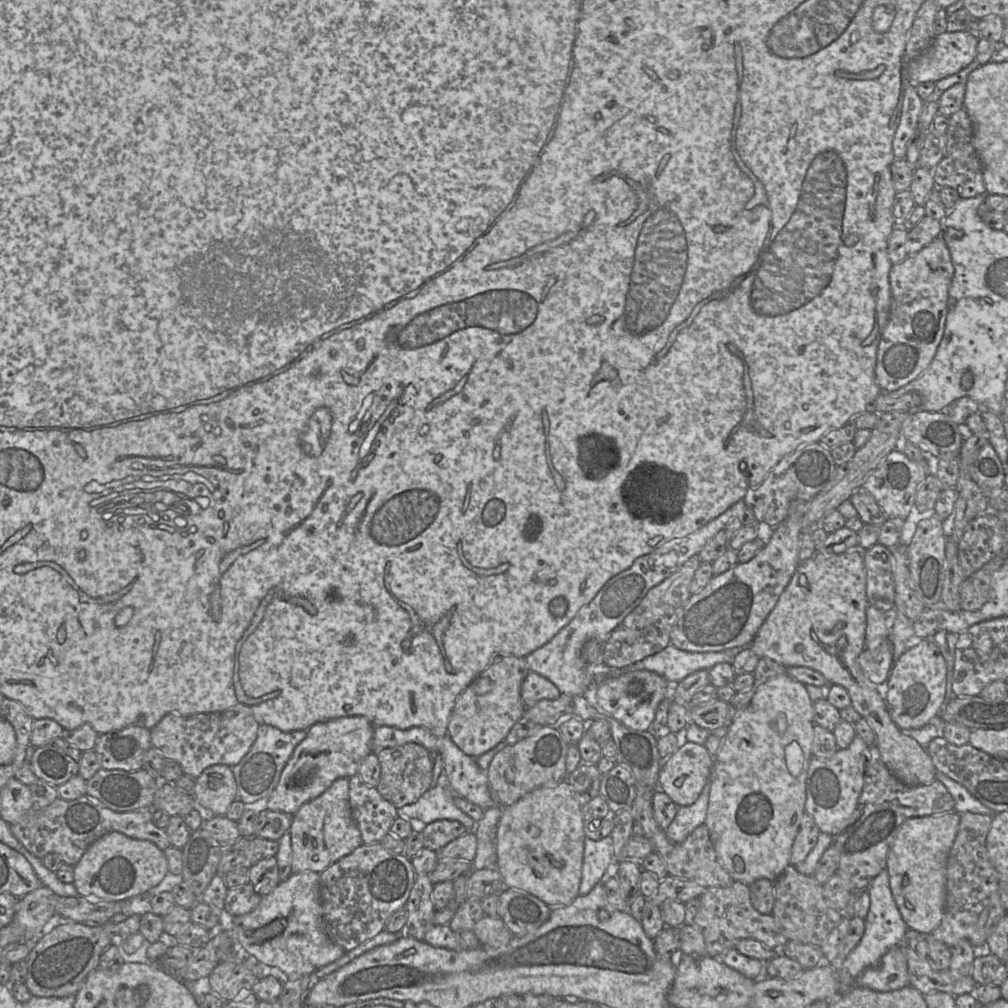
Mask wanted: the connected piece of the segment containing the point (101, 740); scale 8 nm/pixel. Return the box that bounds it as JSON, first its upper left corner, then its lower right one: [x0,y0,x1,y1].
[94,726,152,772]

